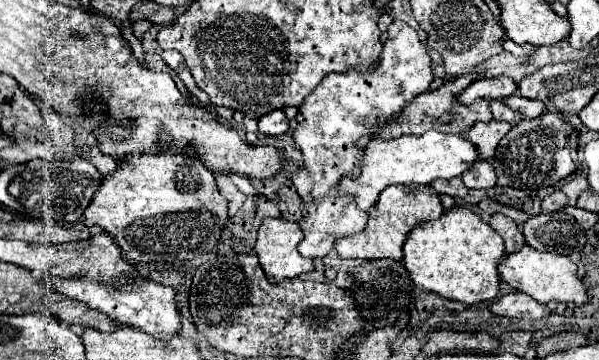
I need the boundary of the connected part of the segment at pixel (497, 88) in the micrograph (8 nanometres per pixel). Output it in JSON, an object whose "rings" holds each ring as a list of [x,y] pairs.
{"rings":[[[507,76],[481,78],[475,80],[463,94],[459,94],[461,104],[471,104],[477,98],[507,98],[517,90],[517,84]]]}

